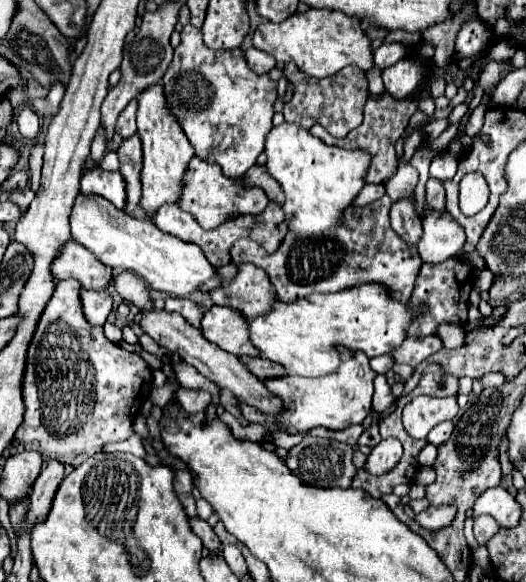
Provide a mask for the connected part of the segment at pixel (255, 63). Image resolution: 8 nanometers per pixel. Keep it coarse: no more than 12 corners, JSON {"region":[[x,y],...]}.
{"region":[[254,47],[246,51],[250,69],[258,75],[270,73],[274,57]]}

